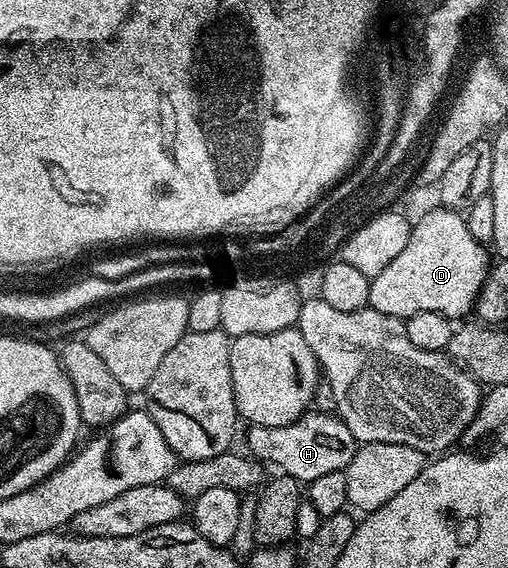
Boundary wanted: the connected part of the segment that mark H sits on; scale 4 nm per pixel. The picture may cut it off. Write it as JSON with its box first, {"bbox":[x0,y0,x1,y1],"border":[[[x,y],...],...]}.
{"bbox":[248,410,359,484],"border":[[[317,410],[303,414],[290,428],[252,425],[249,429],[248,453],[256,461],[279,466],[284,475],[297,479],[301,484],[310,484],[321,476],[344,471],[359,447],[348,426],[336,415]]]}

